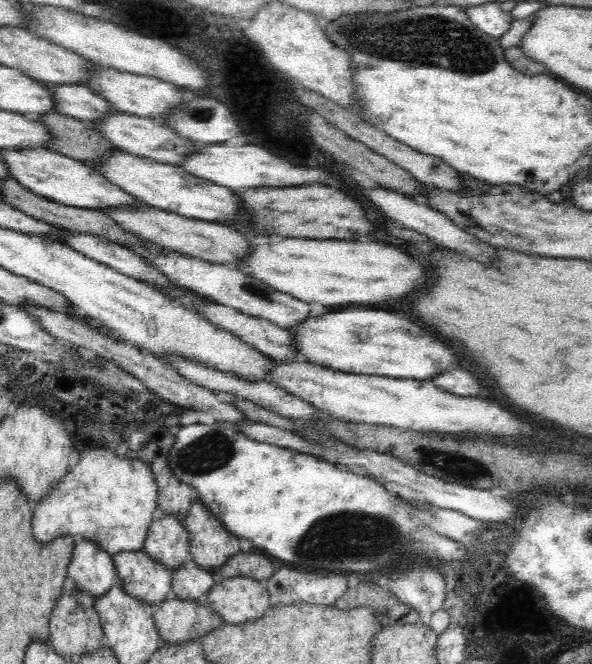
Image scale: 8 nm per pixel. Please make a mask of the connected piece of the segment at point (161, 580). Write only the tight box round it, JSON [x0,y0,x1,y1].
[113,551,173,606]

